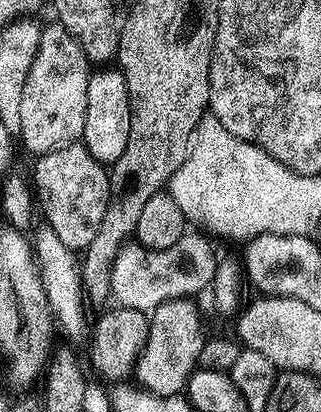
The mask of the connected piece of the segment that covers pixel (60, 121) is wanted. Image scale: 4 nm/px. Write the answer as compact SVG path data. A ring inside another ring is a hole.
M51 22L42 28L36 56L32 58L32 70L28 70L28 78L24 82L24 94L20 94L20 130L17 133L23 146L34 152L35 157L81 141L84 134L84 114L88 110L88 82L91 71L92 65L84 50L80 50L76 38L72 38L72 34L68 34L62 24Z

